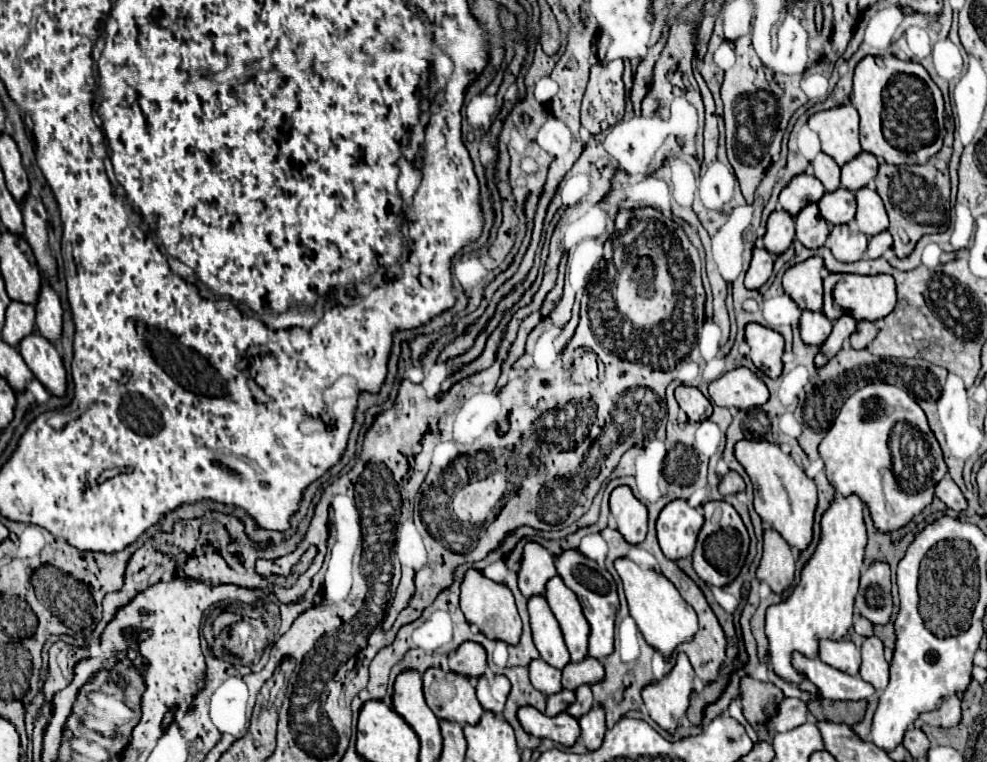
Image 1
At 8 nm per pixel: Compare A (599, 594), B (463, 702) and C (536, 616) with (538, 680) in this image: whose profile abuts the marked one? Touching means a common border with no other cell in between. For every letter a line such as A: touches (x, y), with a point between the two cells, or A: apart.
A: apart
B: apart
C: touches (550, 664)

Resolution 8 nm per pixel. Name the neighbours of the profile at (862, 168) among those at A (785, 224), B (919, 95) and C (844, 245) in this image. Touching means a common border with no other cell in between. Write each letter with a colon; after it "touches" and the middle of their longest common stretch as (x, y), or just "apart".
A: apart
B: touches (871, 154)
C: apart

